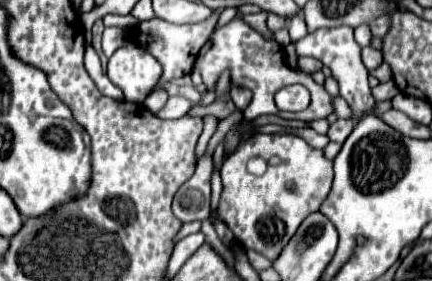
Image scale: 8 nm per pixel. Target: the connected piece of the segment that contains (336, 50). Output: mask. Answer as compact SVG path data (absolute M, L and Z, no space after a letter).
M337 26L337 28L321 28L313 34L307 34L305 38L293 42L297 56L313 56L319 58L327 68L331 68L333 76L339 82L341 88L341 98L347 100L353 120L359 120L367 112L373 112L375 108L375 98L371 94L369 86L369 73L361 62L361 46L353 38L353 28L351 26Z

